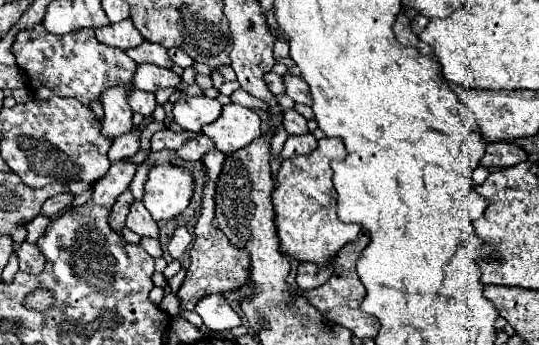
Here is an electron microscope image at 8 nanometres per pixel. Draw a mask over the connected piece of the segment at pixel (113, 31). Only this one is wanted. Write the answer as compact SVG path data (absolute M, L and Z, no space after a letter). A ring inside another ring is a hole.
M131 19L95 29L95 37L97 37L99 43L105 43L109 47L117 47L117 49L123 49L123 51L143 43L143 39L141 39L141 35L137 35L137 29L133 27Z

